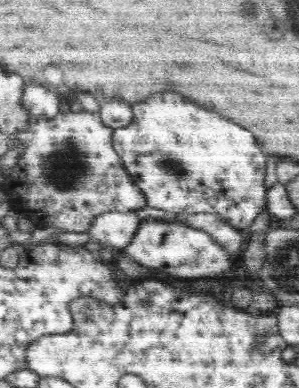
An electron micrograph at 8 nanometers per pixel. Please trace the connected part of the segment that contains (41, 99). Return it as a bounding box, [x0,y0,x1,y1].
[21,82,63,119]

